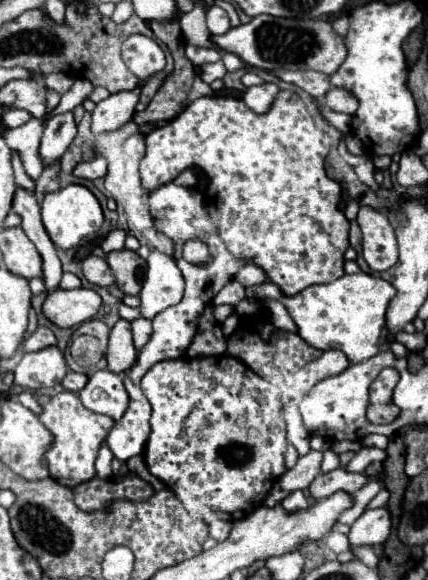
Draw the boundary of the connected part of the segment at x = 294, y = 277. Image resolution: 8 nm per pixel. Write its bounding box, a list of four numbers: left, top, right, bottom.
[140,90,350,296]

